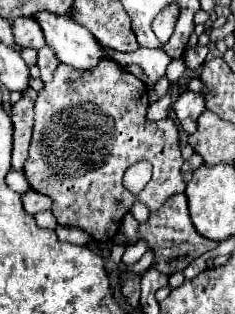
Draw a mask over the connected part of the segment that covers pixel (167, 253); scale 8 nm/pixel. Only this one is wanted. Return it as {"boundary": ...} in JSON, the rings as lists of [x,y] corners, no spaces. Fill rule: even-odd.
{"boundary":[[[185,193],[169,197],[169,201],[159,211],[151,213],[149,221],[145,225],[141,225],[139,233],[141,233],[141,239],[145,239],[149,243],[149,247],[155,251],[153,267],[159,269],[161,273],[167,273],[167,275],[183,271],[193,259],[201,257],[203,253],[207,253],[211,249],[217,249],[215,241],[209,241],[207,237],[199,237],[197,229],[193,227]]]}

